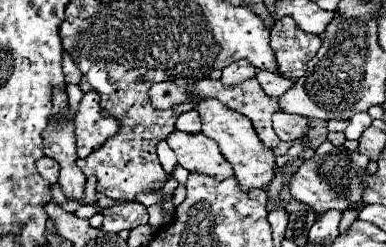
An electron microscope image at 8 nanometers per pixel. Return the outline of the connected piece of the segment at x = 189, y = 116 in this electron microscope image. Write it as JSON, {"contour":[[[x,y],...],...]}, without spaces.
{"contour":[[[189,110],[177,118],[175,126],[183,132],[199,132],[201,130],[201,118],[197,116],[197,110]]]}

